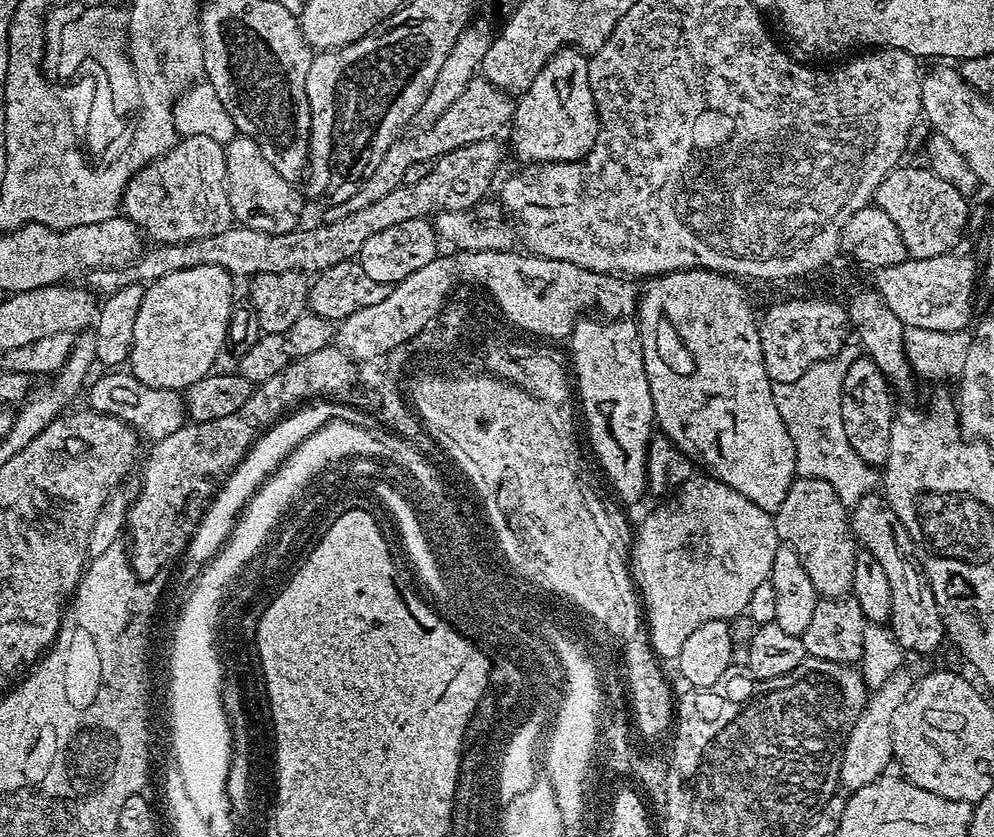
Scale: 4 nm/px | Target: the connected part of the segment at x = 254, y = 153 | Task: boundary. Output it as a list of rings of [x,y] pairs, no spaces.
[[[236,135],[229,144],[224,145],[224,157],[226,158],[226,178],[228,179],[228,201],[232,207],[232,214],[237,225],[265,232],[270,236],[278,236],[287,232],[297,231],[300,220],[300,211],[304,204],[300,201],[300,196],[296,184],[286,182],[270,162],[266,162],[266,157],[262,155],[262,150],[248,136]]]

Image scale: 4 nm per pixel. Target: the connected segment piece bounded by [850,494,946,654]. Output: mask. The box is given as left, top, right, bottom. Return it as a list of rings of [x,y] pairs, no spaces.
[[[880,494],[863,496],[851,509],[850,523],[857,545],[863,551],[874,554],[874,558],[878,558],[878,563],[882,565],[882,570],[886,570],[886,578],[890,578],[890,631],[893,639],[908,654],[934,651],[946,640],[942,614],[938,610],[938,602],[934,602],[934,594],[930,590],[928,579],[924,577],[924,569],[920,567],[916,544],[910,538],[906,526],[902,526],[896,511]]]

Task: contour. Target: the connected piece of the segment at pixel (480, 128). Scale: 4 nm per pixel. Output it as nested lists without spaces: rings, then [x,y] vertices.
[[[483,78],[472,80],[470,86],[466,86],[466,90],[462,90],[462,95],[454,102],[454,106],[450,106],[450,110],[446,110],[446,114],[442,114],[442,118],[419,129],[420,137],[417,140],[398,138],[394,141],[390,150],[386,150],[382,162],[378,162],[378,170],[374,170],[374,174],[370,174],[370,178],[366,178],[366,182],[358,190],[358,194],[346,198],[346,202],[331,205],[327,209],[327,219],[346,218],[346,214],[354,214],[354,210],[366,210],[366,206],[370,206],[372,202],[386,198],[386,194],[390,194],[390,190],[405,183],[406,173],[410,166],[435,162],[437,158],[444,156],[450,150],[458,150],[462,146],[470,146],[474,142],[493,139],[497,135],[496,131],[503,124],[505,127],[511,121],[513,111],[514,100],[509,93],[503,92],[501,88],[496,88],[490,81]]]

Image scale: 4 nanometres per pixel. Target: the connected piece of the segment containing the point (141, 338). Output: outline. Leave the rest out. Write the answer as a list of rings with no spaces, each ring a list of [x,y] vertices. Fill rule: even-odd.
[[[194,266],[190,270],[178,270],[178,274],[166,274],[166,278],[158,278],[154,283],[147,285],[142,298],[142,310],[138,310],[138,319],[134,321],[134,342],[132,343],[132,352],[128,356],[130,372],[138,382],[145,383],[146,386],[154,388],[173,388],[177,390],[186,390],[194,382],[198,382],[203,376],[209,375],[216,364],[216,359],[220,356],[220,351],[225,351],[226,341],[228,338],[228,323],[230,314],[234,307],[232,300],[232,284],[234,278],[218,266]]]

